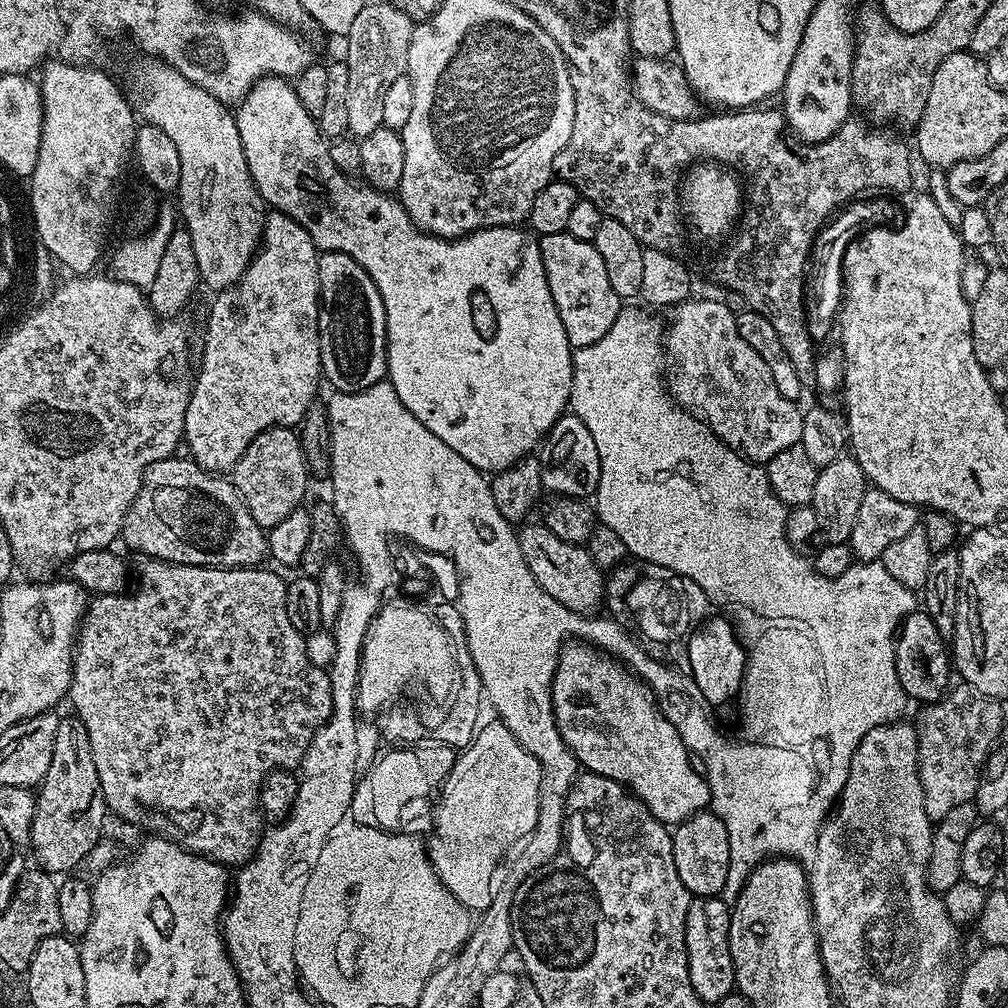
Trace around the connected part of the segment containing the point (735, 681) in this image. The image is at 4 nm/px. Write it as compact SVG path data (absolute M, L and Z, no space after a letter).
M709 617L686 640L689 677L693 687L697 688L705 701L711 705L722 704L739 693L747 660L747 651L735 625L727 617L721 617Z

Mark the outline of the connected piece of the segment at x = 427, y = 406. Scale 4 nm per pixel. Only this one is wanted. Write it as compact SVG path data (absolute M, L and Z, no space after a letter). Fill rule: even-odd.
M266 76L259 80L246 98L240 101L235 111L238 134L242 138L242 150L246 154L246 166L250 170L250 178L258 190L260 199L269 209L286 214L294 218L310 234L320 252L341 252L350 254L358 266L370 274L374 286L378 286L378 294L382 294L382 306L386 310L386 334L388 335L388 371L386 379L394 386L402 406L454 450L454 454L462 454L466 462L479 468L485 474L495 474L516 464L523 456L535 453L536 447L541 447L548 431L558 422L558 418L565 415L572 399L572 353L571 342L566 338L566 326L562 326L562 318L558 314L558 306L554 306L554 298L550 294L550 282L546 282L546 270L542 266L542 250L539 239L531 231L520 226L510 228L483 228L471 232L469 236L462 236L459 240L443 240L441 236L432 236L428 232L412 225L412 219L400 204L395 195L379 192L376 188L369 188L363 182L355 184L349 173L338 170L334 166L334 158L330 158L330 144L322 135L317 117L311 116L298 102L295 87L285 77Z

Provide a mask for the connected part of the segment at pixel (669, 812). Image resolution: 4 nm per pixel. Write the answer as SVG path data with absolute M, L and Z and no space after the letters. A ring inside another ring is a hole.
M588 642L565 643L564 647L560 650L560 660L556 663L556 673L552 679L552 705L554 706L554 718L556 719L558 730L566 742L566 746L574 754L577 765L579 765L581 769L593 772L594 774L602 774L602 778L610 778L614 782L621 784L622 787L628 789L632 795L637 796L637 798L648 807L650 814L655 820L660 820L666 826L675 826L681 824L684 820L688 820L694 814L705 811L705 809L713 803L714 793L712 791L712 785L701 775L698 768L698 773L696 773L696 768L692 765L693 757L682 742L678 730L674 730L674 726L671 722L660 713L658 697L652 693L652 689L649 688L627 664L621 664L617 657Z

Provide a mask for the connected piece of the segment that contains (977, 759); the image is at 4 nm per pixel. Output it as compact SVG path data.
M967 686L953 687L941 700L927 705L918 719L918 762L920 763L920 781L924 787L924 805L926 814L934 822L939 822L950 814L953 806L962 806L975 801L976 791L982 779L982 769L1000 737L1000 732L1006 727L1001 701L992 696L982 694L977 688Z

